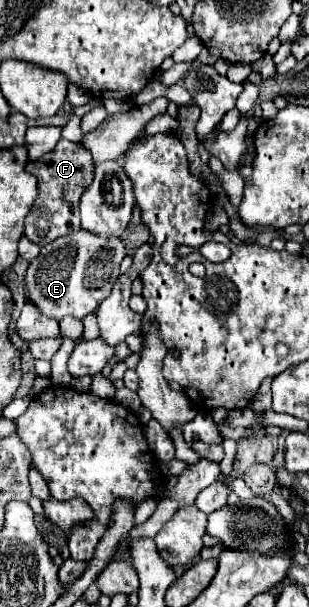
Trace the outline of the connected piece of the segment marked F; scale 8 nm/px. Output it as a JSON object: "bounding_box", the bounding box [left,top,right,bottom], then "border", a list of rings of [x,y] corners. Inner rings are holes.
{"bounding_box":[25,139,93,245],"border":[[[61,139],[49,155],[43,155],[37,161],[29,161],[25,171],[37,177],[39,189],[39,195],[33,201],[31,211],[25,219],[25,237],[37,245],[43,245],[51,243],[61,235],[67,235],[69,231],[81,229],[77,219],[79,197],[85,187],[93,181],[93,159],[89,159],[89,153],[79,143]]]}

